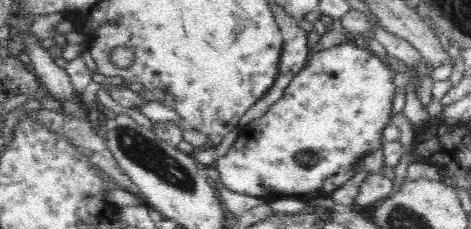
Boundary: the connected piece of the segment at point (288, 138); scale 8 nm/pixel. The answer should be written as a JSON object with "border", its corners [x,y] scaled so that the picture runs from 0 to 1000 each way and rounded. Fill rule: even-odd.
{"border":[[[737,179],[667,231],[658,262],[622,332],[618,362],[605,384],[603,410],[550,515],[522,550],[510,550],[514,603],[503,607],[482,668],[463,686],[450,734],[465,755],[465,782],[478,821],[516,852],[556,860],[563,878],[588,878],[588,869],[633,869],[654,886],[673,860],[701,856],[705,834],[720,825],[737,786],[764,773],[754,751],[754,712],[796,651],[811,651],[811,581],[830,559],[828,493],[834,437],[841,419],[841,380],[832,358],[834,297],[820,293],[805,249],[792,240],[786,218],[775,218],[760,183]]]}

